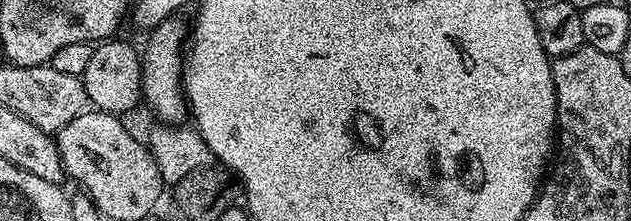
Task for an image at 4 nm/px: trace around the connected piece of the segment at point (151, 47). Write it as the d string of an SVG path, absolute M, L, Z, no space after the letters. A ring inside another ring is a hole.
M180 16L162 20L147 35L148 43L142 46L140 88L143 101L157 114L161 123L179 127L189 117L188 100L184 97L184 68L186 65L186 39L190 30Z

